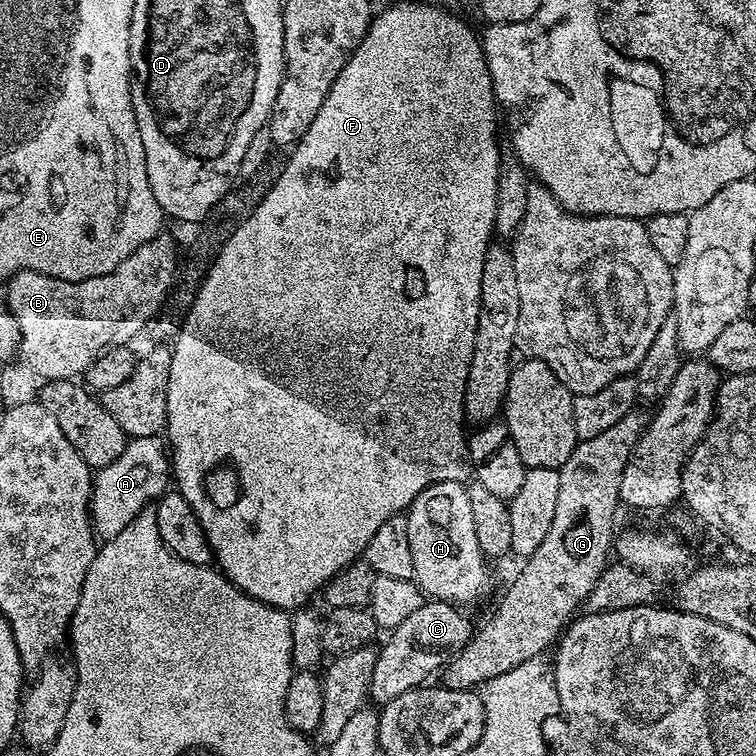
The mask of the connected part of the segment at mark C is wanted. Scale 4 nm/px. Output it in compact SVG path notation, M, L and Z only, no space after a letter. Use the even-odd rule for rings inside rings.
M429 599L402 626L391 629L387 633L388 641L379 645L374 666L374 678L368 687L371 703L383 706L398 694L406 694L406 690L414 690L425 683L427 676L441 671L448 661L466 647L472 637L474 624L468 621L467 611L457 605L448 604L445 600Z

